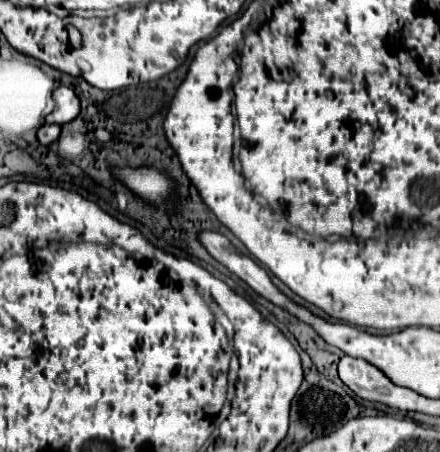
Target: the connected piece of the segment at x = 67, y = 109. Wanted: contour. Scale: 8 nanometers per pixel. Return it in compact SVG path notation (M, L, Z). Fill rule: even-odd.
M59 86L53 92L53 98L57 102L57 108L47 116L49 124L67 124L79 116L79 112L81 112L79 98L75 96L75 92L71 88Z

